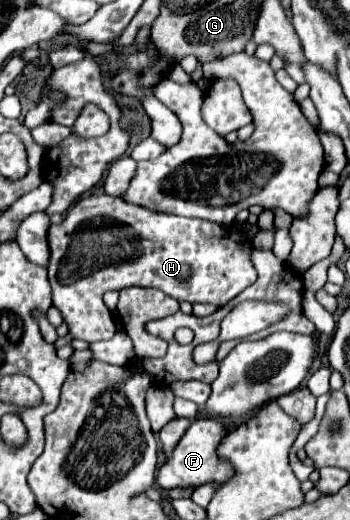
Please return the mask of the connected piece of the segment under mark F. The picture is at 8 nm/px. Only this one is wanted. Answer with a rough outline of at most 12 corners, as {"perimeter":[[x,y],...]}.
{"perimeter":[[193,421],[157,471],[161,489],[233,475],[215,459],[225,427]]}

